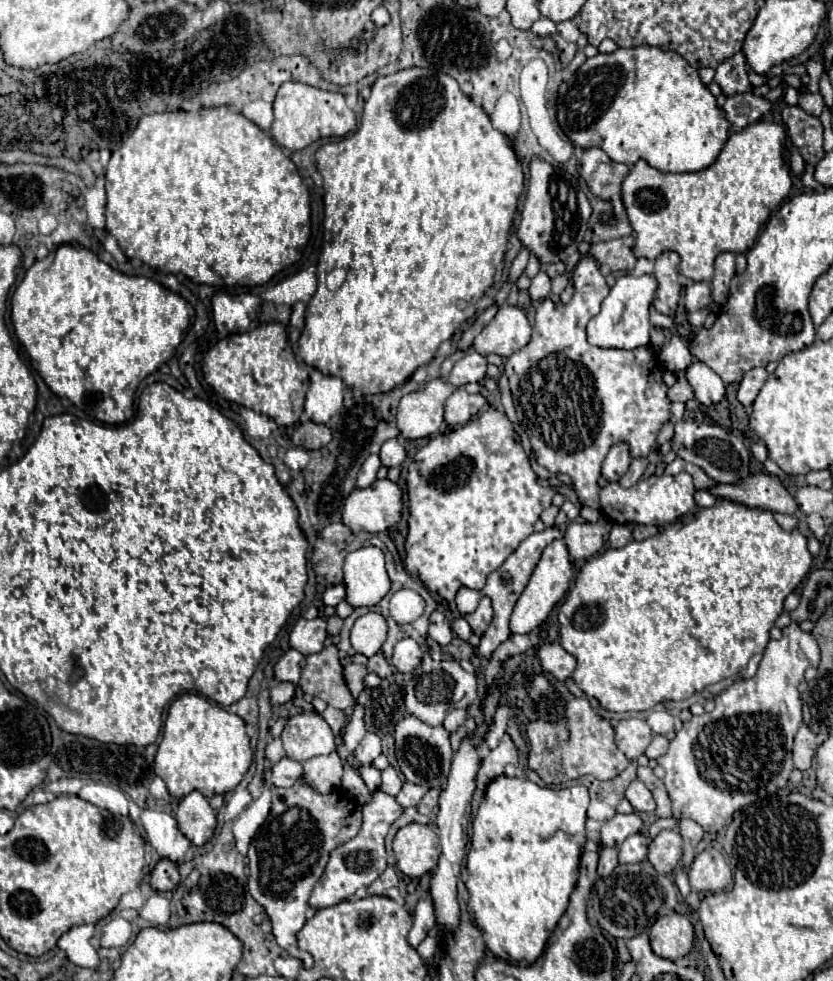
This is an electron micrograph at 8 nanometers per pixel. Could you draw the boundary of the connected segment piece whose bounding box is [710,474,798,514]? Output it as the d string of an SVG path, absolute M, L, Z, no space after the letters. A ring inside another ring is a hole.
M754 474L750 480L744 480L738 486L718 484L710 490L718 500L730 500L748 508L764 508L772 512L786 512L796 514L798 502L794 496L782 486L776 476L770 474Z

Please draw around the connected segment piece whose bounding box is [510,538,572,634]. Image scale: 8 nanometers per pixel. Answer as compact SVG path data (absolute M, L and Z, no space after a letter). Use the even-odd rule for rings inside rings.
M562 538L554 540L552 544L548 544L542 552L540 562L536 564L536 570L530 576L528 586L524 588L522 596L518 598L514 612L510 616L510 632L512 634L530 634L532 630L536 630L538 626L542 626L546 622L546 618L550 616L552 608L566 596L568 586L572 580L572 564L570 564L570 556L566 550L566 544Z

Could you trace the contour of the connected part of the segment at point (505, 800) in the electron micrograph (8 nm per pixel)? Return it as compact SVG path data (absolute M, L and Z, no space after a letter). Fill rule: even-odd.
M498 776L490 782L490 788L486 788L486 796L478 808L478 814L472 822L472 840L470 840L470 850L468 850L466 860L467 880L466 888L470 894L468 900L468 910L472 912L474 922L478 924L478 928L483 932L483 938L486 947L497 958L509 962L519 963L526 962L532 964L546 948L548 938L552 936L560 916L564 914L564 910L568 908L568 898L576 886L578 880L578 860L582 854L582 848L586 844L586 808L588 808L588 788L578 784L578 786L570 786L570 788L560 788L560 790L552 790L552 788L542 788L534 782L526 778L508 778L508 776Z

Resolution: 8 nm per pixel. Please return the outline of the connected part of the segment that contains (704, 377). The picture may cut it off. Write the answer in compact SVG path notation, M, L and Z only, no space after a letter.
M694 360L694 364L690 364L688 370L686 370L686 378L688 378L688 382L694 390L696 400L702 406L712 408L712 406L716 406L718 402L724 400L724 382L706 364Z

